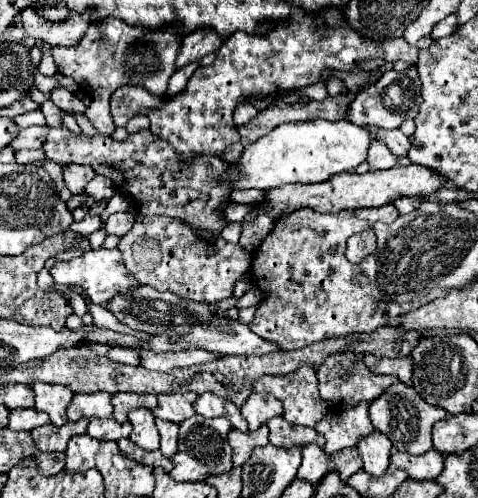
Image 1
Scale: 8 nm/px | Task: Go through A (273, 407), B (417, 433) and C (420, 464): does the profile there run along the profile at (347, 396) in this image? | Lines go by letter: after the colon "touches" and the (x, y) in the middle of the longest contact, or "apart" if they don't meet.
A: apart
B: touches (384, 390)
C: apart

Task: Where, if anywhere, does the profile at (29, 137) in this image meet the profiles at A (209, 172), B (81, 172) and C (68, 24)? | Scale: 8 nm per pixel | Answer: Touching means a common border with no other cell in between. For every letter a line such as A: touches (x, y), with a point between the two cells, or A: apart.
A: touches (46, 137)
B: apart
C: apart

